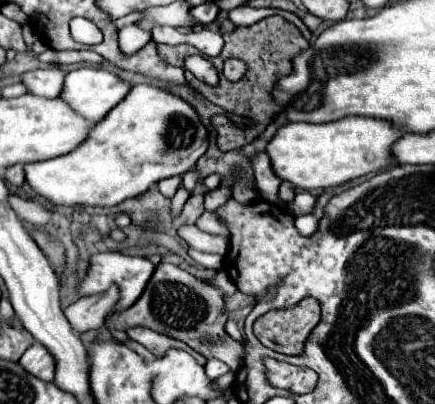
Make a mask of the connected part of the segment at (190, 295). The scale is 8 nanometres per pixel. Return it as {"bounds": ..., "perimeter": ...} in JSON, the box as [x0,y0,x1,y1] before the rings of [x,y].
{"bounds":[105,263,245,371],"perimeter":[[[159,263],[153,277],[149,279],[145,291],[141,297],[121,313],[111,315],[111,319],[105,319],[105,327],[127,331],[127,327],[147,327],[157,333],[169,335],[173,339],[179,339],[187,343],[191,349],[199,351],[207,359],[219,359],[231,367],[231,371],[237,371],[243,365],[245,347],[241,341],[233,341],[225,333],[225,297],[227,293],[235,293],[237,287],[229,279],[225,271],[217,271],[213,281],[201,281],[193,277],[191,273],[171,265],[171,263]]]}

